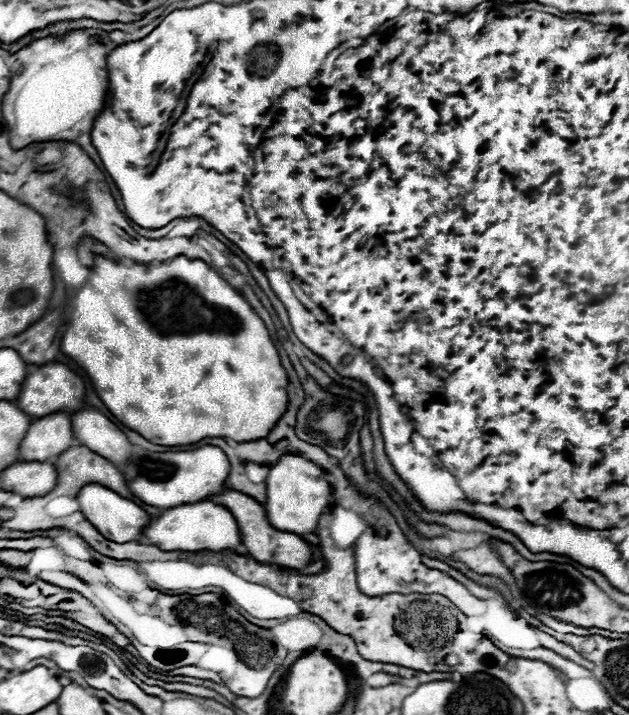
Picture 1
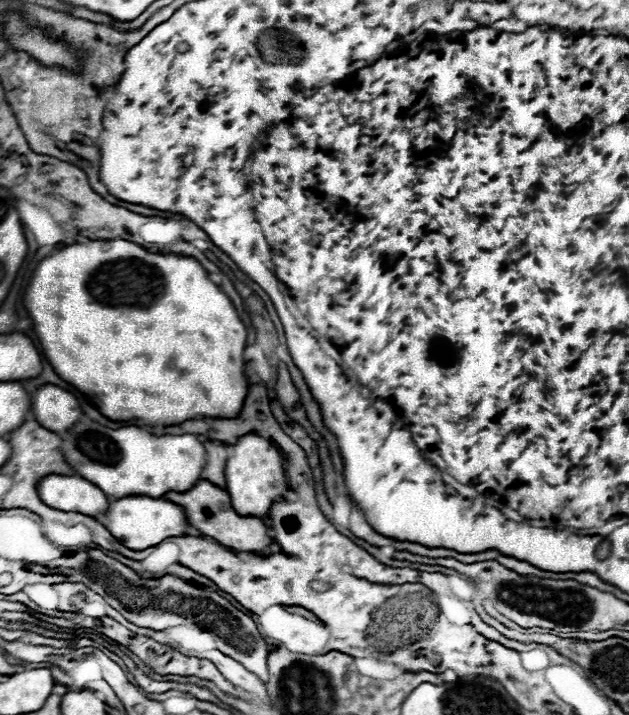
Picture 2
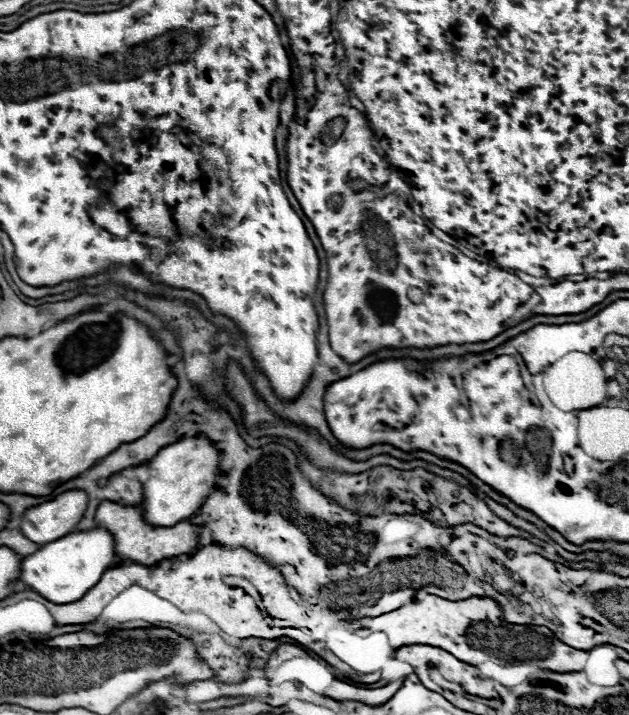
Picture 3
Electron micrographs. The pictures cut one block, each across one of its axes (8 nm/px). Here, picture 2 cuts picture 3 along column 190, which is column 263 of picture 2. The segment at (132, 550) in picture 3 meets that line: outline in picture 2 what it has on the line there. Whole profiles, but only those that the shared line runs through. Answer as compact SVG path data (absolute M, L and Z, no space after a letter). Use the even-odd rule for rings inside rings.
M200 480L196 486L192 486L186 492L168 492L162 498L172 500L174 504L180 504L184 508L184 514L186 514L186 520L190 526L194 526L202 534L214 538L216 542L220 542L228 548L234 548L238 552L260 552L272 542L272 538L266 532L266 524L260 518L236 514L230 504L228 492L208 480Z

